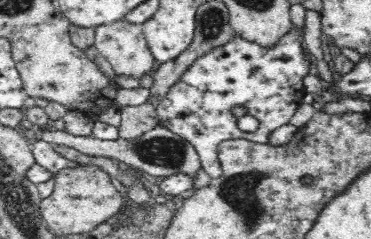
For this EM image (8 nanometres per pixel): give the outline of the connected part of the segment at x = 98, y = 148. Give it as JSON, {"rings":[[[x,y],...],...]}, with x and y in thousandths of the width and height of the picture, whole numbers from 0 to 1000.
{"rings":[[[423,519],[412,544],[391,552],[369,586],[272,586],[248,565],[197,569],[181,552],[154,548],[137,527],[119,536],[111,556],[111,586],[140,603],[175,603],[221,636],[235,653],[280,653],[299,661],[310,678],[337,678],[364,707],[380,707],[404,736],[453,741],[474,720],[493,720],[520,741],[539,699],[539,661],[518,603],[509,603],[496,577],[461,552],[461,540]]]}

